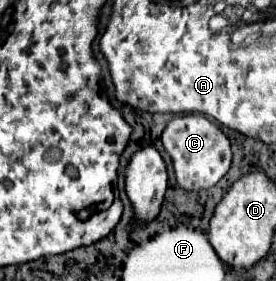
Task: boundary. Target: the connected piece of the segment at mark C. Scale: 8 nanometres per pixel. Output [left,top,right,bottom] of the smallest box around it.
[163,114,231,190]

